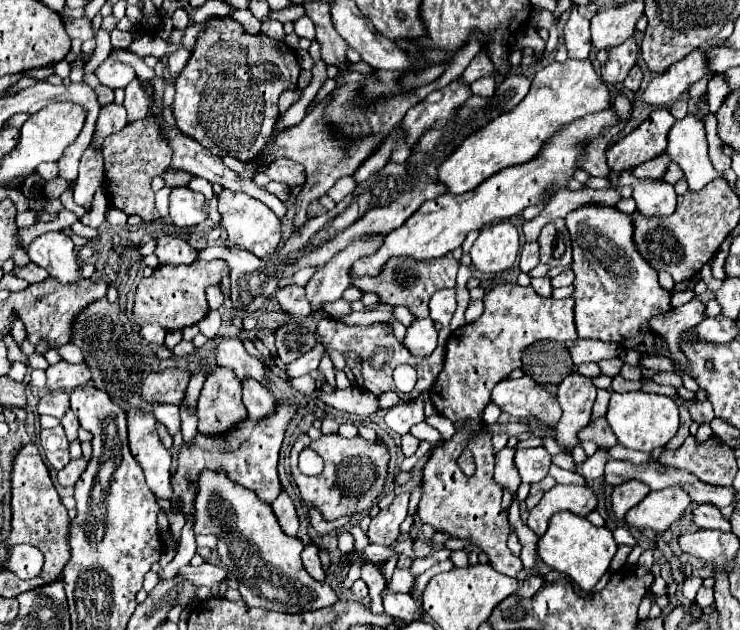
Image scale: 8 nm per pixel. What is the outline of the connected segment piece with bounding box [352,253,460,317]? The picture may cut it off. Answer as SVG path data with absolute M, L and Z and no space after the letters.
M452 253L442 255L438 259L428 259L428 261L416 261L412 257L392 257L382 273L378 277L362 277L352 281L352 285L356 285L360 291L372 291L380 295L382 303L390 303L390 305L404 305L408 307L416 317L428 317L428 301L430 297L444 287L454 287L456 285L456 273L458 273L460 263L452 257Z

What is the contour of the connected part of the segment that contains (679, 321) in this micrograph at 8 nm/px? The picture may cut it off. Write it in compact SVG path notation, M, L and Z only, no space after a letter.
M692 299L692 301L688 301L686 305L682 305L678 309L658 313L650 319L650 327L666 339L672 359L676 363L680 363L682 367L686 367L686 369L690 367L690 363L688 363L686 355L680 349L680 335L688 327L696 325L702 319L702 315L704 315L704 303L700 299Z

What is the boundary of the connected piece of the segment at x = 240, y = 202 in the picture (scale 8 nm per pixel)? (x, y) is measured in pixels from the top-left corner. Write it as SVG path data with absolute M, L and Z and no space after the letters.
M222 191L216 197L218 197L218 213L222 215L222 227L228 233L228 241L234 245L240 245L242 249L252 251L260 259L270 257L276 251L278 241L282 237L280 219L276 215L272 215L272 209L264 207L264 203L252 199L250 195L244 195L244 193Z

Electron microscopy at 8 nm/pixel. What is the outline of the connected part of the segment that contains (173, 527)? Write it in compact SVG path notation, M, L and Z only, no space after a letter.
M165 510L165 512L168 521L170 521L170 531L172 531L174 539L180 539L180 531L182 531L182 527L184 527L184 515L180 515L180 513L170 515L169 511Z

